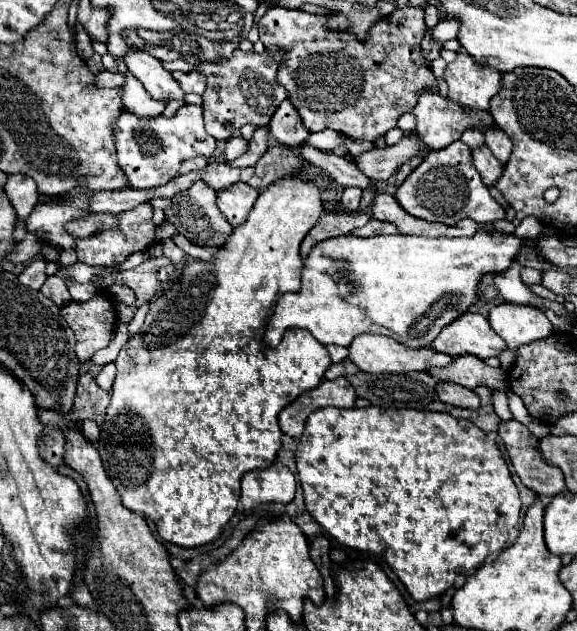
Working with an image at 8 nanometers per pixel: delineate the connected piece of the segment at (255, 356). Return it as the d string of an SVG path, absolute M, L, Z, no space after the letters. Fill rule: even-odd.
M299 178L275 180L265 192L259 194L259 198L257 198L253 210L249 212L247 220L241 226L233 228L233 232L223 242L223 246L219 246L217 254L213 256L213 262L203 262L203 260L187 262L181 270L181 278L177 282L173 282L171 288L159 290L159 294L151 300L145 324L121 348L121 352L115 360L117 376L115 376L115 382L113 382L113 388L111 388L111 402L107 406L107 412L105 412L107 420L103 422L97 450L99 450L99 456L103 460L103 468L105 468L107 476L111 478L111 482L115 484L115 488L121 494L125 508L129 508L129 510L133 510L133 512L137 512L145 518L151 518L157 524L159 536L165 542L185 546L185 548L193 548L193 546L207 544L221 534L223 524L227 524L229 518L235 514L237 500L239 500L241 476L245 472L271 466L279 448L281 448L283 432L277 426L277 414L281 412L281 408L291 404L297 396L315 388L321 382L325 370L331 366L331 358L329 358L327 348L323 344L319 344L307 330L299 330L299 328L287 330L281 344L275 346L275 348L263 344L263 338L261 338L267 324L267 314L269 321L281 293L300 290L303 260L299 256L299 246L301 246L301 240L305 238L305 234L315 226L319 216L325 214L321 194L323 194L323 188L319 188L317 182L299 182Z

